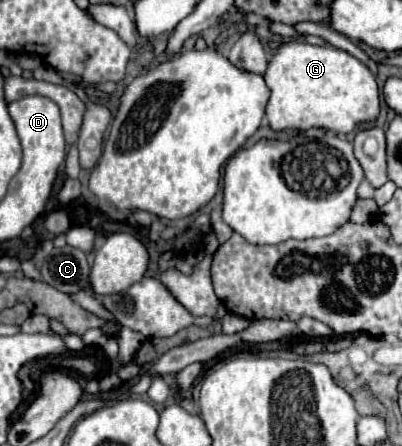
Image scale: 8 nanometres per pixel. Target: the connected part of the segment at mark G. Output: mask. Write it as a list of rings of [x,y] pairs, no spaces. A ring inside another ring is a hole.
[[[298,40],[282,42],[264,72],[270,88],[266,116],[272,130],[328,128],[348,134],[360,122],[378,118],[378,84],[374,74],[352,54],[334,46],[312,46]]]

